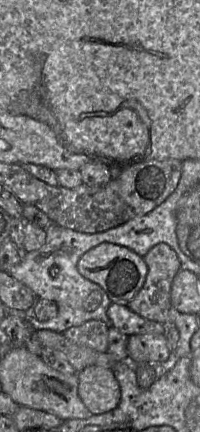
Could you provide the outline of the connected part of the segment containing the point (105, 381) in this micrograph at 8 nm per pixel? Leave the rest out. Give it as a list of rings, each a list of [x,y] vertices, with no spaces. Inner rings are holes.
[[[88,366],[77,375],[78,395],[92,415],[108,413],[119,405],[121,391],[113,369]]]

